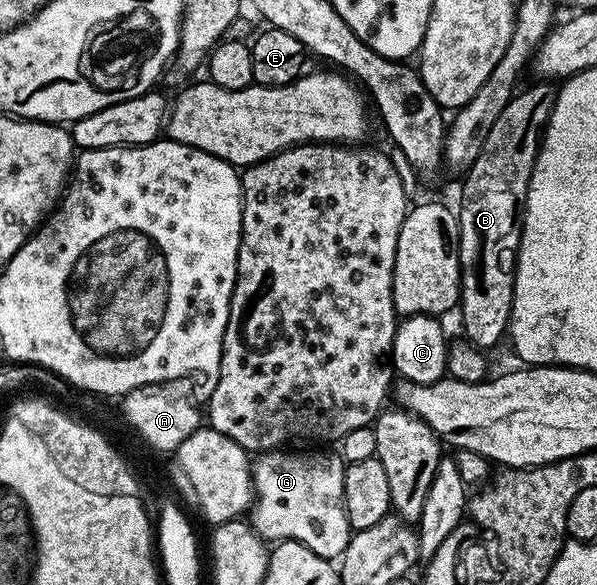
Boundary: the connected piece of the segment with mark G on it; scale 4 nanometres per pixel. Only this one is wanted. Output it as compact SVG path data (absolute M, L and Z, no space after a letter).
M327 449L265 451L252 462L251 477L254 503L249 510L249 522L262 539L292 539L306 547L316 548L322 559L335 561L342 556L353 534L345 509L342 455L330 455Z

